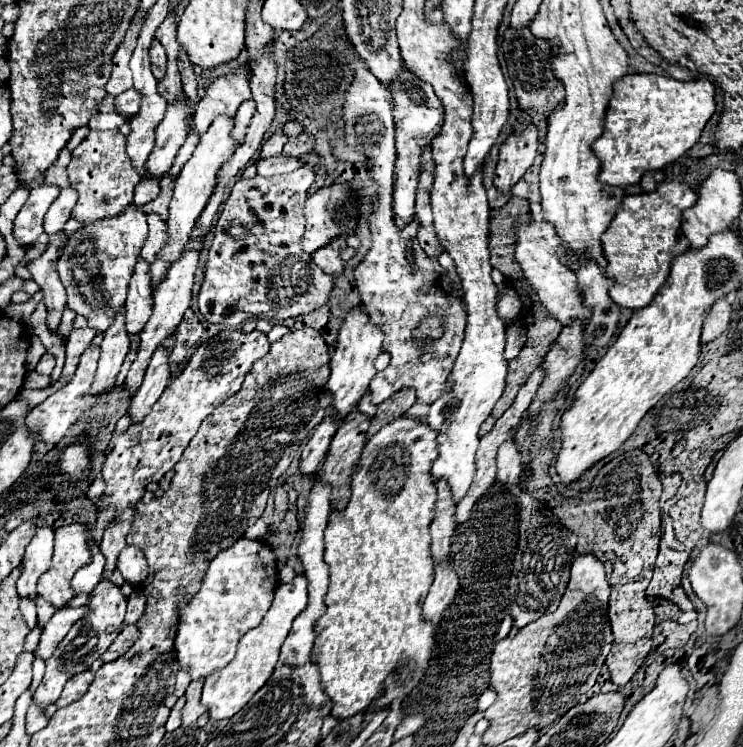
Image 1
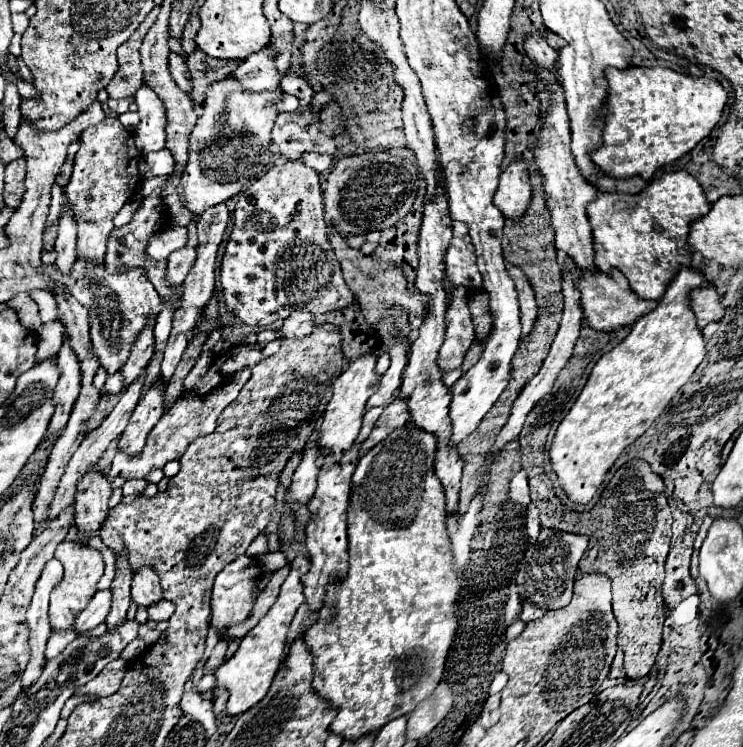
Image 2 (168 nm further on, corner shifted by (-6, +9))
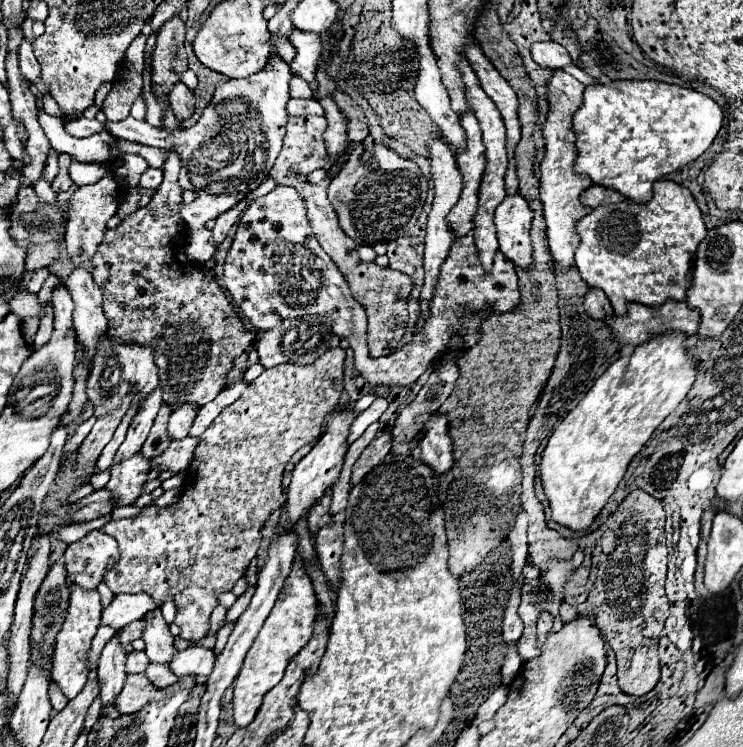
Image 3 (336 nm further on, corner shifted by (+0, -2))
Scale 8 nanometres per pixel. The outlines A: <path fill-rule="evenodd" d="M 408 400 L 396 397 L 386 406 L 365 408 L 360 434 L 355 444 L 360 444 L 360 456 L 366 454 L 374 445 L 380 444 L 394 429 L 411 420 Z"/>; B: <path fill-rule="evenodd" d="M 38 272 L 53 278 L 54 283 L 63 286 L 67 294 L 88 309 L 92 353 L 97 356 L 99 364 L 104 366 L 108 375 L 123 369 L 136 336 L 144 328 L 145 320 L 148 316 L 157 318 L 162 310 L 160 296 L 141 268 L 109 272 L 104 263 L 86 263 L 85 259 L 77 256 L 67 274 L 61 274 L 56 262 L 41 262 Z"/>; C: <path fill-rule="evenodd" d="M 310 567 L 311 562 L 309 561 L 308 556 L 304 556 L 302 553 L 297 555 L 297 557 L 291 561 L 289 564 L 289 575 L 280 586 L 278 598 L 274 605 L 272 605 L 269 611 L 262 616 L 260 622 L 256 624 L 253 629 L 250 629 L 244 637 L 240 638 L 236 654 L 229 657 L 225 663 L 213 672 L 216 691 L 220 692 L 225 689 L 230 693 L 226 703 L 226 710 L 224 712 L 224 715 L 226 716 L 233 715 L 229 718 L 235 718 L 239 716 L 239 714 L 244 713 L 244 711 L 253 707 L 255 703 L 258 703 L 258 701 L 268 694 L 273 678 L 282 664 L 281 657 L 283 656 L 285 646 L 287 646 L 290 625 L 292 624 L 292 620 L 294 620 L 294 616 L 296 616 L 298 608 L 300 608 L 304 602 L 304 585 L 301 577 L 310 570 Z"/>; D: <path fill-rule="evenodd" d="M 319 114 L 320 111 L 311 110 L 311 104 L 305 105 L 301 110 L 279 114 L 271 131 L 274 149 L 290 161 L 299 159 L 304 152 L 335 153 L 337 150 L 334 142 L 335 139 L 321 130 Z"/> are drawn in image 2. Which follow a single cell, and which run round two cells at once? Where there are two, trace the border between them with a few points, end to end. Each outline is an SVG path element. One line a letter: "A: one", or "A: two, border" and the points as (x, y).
A: two, border (383, 406), (382, 411), (361, 444)
B: one
C: one
D: one

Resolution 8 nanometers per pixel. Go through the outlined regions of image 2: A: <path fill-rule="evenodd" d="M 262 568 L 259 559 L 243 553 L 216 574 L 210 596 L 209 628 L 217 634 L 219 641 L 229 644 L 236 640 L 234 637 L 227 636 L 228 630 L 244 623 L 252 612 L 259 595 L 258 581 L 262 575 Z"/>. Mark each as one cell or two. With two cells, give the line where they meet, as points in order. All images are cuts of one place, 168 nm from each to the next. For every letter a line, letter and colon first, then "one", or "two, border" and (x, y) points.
A: one

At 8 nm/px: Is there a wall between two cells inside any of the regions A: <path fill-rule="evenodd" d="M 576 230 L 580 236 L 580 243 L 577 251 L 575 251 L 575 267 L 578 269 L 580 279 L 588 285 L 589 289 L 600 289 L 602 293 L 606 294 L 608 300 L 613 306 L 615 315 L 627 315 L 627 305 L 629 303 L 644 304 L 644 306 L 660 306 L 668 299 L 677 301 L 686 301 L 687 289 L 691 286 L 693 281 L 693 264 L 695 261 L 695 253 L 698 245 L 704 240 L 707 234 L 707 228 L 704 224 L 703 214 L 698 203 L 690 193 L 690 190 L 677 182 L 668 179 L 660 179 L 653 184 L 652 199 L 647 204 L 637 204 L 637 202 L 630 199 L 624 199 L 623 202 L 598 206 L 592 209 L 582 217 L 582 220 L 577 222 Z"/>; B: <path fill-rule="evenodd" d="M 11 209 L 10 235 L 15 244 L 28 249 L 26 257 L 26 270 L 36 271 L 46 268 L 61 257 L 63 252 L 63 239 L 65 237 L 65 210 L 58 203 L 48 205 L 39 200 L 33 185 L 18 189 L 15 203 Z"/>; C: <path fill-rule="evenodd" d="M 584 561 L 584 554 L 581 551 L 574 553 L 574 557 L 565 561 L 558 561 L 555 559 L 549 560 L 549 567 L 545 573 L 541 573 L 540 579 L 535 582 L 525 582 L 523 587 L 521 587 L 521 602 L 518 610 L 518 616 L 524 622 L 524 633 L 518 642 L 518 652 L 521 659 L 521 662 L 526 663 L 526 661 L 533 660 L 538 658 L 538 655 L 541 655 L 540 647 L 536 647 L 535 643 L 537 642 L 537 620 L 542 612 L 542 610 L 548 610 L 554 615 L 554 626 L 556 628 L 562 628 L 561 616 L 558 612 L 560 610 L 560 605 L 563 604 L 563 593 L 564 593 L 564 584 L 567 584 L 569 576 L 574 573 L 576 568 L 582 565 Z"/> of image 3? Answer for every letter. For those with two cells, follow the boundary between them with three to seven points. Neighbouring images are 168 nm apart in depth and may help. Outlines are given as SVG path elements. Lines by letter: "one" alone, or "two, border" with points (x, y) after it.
A: one
B: one
C: one

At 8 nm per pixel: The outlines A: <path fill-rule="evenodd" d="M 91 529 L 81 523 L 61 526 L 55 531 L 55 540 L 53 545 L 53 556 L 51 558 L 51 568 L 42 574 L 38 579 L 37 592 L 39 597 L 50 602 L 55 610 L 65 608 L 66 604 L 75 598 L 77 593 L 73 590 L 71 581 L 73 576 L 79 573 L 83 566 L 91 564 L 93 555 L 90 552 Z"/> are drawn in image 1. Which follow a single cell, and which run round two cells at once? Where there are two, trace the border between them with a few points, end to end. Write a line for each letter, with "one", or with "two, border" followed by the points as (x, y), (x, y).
A: one

